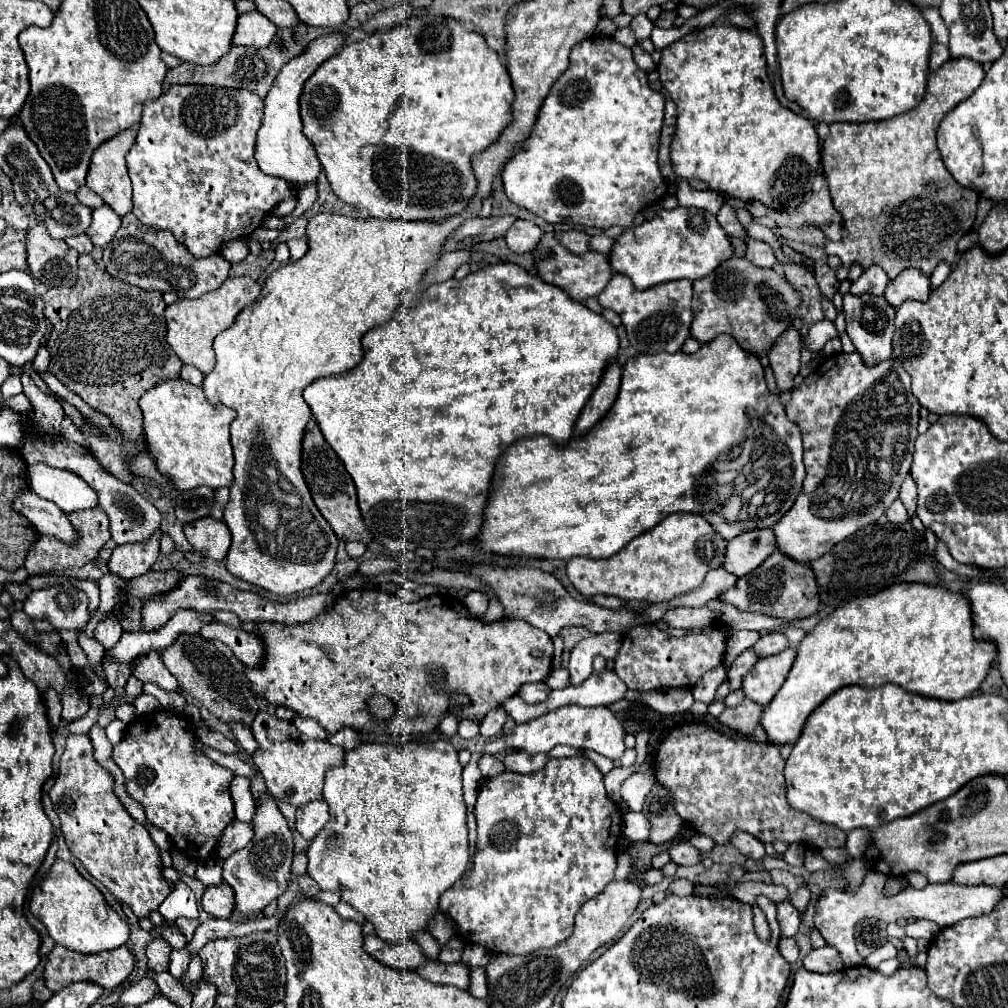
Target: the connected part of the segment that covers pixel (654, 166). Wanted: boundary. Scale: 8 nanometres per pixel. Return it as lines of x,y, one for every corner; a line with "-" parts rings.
586,38
570,52
568,70
554,82
544,98
536,124
524,146
512,156
502,170
506,196
544,218
546,222
574,222
580,226
632,228
634,218
646,206
666,192
664,178
658,168
658,142
664,122
664,96
648,84
646,72
640,70
632,52
612,38

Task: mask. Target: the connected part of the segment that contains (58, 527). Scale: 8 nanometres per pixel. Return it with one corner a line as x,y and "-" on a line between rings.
32,490
18,494
18,498
12,502
12,508
18,514
26,516
40,534
52,534
54,538
60,538
68,544
74,544
78,540
78,534
72,530
66,514
54,502
36,496

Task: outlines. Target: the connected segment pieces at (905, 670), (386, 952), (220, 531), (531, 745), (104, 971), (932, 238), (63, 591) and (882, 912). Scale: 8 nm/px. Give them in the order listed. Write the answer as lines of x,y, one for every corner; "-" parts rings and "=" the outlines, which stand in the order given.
930,584
888,586
884,592
856,598
836,608
832,614
822,618
812,632
808,632
808,636
798,646
794,666
784,686
772,698
772,702
762,708
760,726
770,744
776,746
794,744
800,738
808,716
836,690
854,684
864,688
876,688
892,682
908,692
926,698
938,698
948,702
962,700
978,692
996,654
998,654
996,644
978,642
972,638
970,604
960,592
952,592
944,586
930,586
=
366,934
362,946
364,946
364,952
368,952
374,960
378,960
390,968
414,970
426,962
420,946
414,940
404,942
400,946
388,946
388,944
380,942
380,938
376,938
376,934
=
210,516
188,522
184,526
184,536
196,552
210,556
212,560
224,560
224,554
228,554
228,546
232,542
228,526
224,526
222,520
=
562,706
558,710
552,710
536,720
516,724
508,734
506,734
506,746
514,750
524,750
528,754
536,752
550,752
558,744
570,744
576,748
586,748
594,750
610,760
620,760
624,754
624,728
622,722
617,718
610,708
606,706
=
56,944
54,950
48,954
48,962
46,962
46,986
52,992
60,992
66,984
72,984
72,982
96,982
102,988
112,990
112,988
120,986
130,976
132,970
134,970
134,956
130,954
130,950
126,946
92,956
92,954
72,952
72,950
=
952,58
948,60
948,66
942,66
928,76
926,96
914,110
874,124
830,124
830,134
822,146
822,172
828,182
832,204
840,212
848,234
840,242
826,244
824,250
828,256
838,256
842,260
842,266
836,270
840,282
848,278
852,264
862,266
862,270
878,264
890,280
894,280
906,268
916,268
930,276
938,262
956,262
956,244
972,230
976,220
978,194
970,188
962,188
938,158
936,128
950,110
970,98
982,78
984,70
978,62
=
72,584
32,590
22,608
30,618
48,620
54,628
80,630
88,624
88,596
=
868,872
858,892
846,892
846,890
824,890
816,902
816,914
814,914
814,926
824,936
826,944
836,948
842,956
842,962
846,968
860,966
862,958
856,956
856,942
854,942
854,928
858,920
864,918
876,918
884,922
898,922
900,918
926,918
936,922
940,928
952,926
964,918
984,916
992,912
992,906
1000,902
1002,888
996,886
962,886
956,882
946,884
928,884
922,890
906,888
898,892
896,896
884,894
884,874
880,872

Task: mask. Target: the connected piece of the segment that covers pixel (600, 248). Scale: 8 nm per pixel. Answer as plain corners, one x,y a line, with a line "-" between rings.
596,234
596,236
592,236
590,238
590,248
594,250
594,252
602,252
602,254
608,254
610,252
610,248
612,248
612,238
608,238
608,236
604,236
604,234

